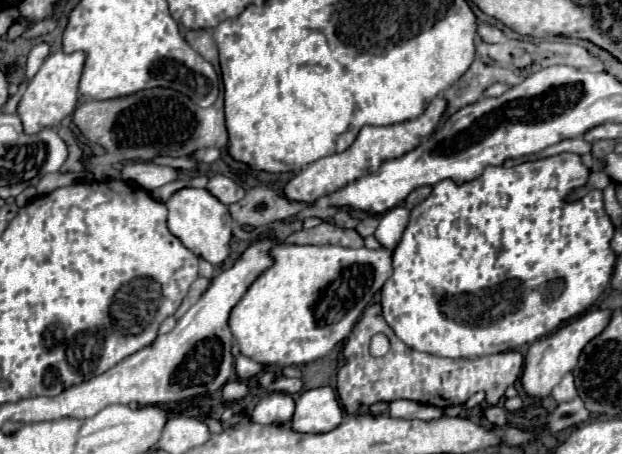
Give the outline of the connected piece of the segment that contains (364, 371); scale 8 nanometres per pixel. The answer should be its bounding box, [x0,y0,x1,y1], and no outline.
[336,303,524,413]

